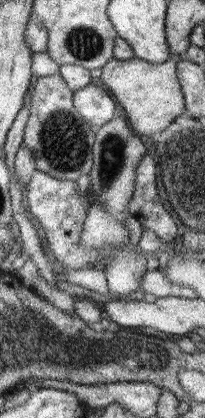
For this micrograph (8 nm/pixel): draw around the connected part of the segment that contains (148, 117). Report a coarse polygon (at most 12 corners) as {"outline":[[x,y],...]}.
{"outline":[[182,55],[112,57],[100,81],[138,136],[154,137],[184,101]]}

